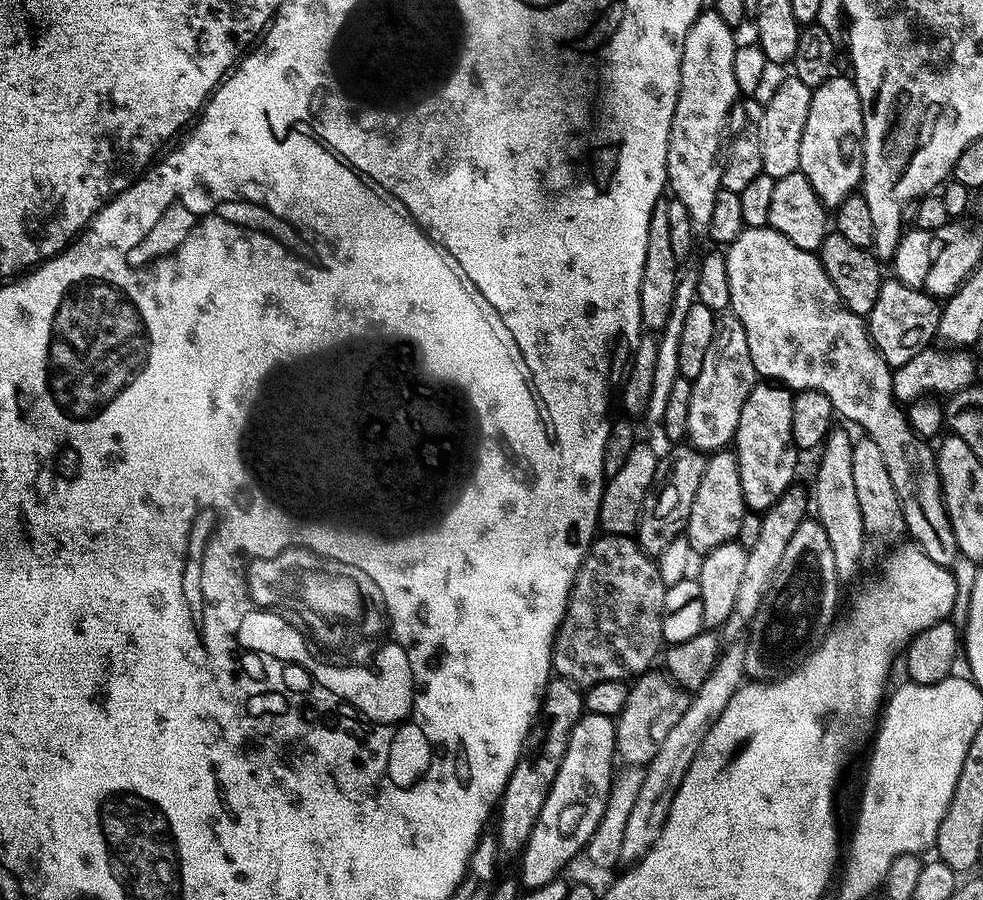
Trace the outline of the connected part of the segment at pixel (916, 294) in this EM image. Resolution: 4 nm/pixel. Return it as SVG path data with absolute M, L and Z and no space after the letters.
M895 278L885 279L881 283L878 302L874 302L874 310L870 310L866 323L873 346L880 351L889 368L895 370L910 362L914 354L929 347L937 339L940 331L940 309L941 305L925 291L914 290Z

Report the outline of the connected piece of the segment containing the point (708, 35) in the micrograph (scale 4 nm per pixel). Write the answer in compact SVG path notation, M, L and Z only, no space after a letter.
M714 10L701 11L700 17L690 26L684 43L682 66L680 67L680 93L672 119L672 133L668 143L668 182L671 195L686 206L686 212L692 219L692 227L706 230L710 226L710 213L714 211L714 198L720 193L722 178L722 144L720 135L724 132L724 123L732 112L740 96L738 82L734 82L734 54L738 47L737 33Z

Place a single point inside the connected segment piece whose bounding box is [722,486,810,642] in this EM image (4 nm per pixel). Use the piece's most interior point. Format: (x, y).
(777, 525)

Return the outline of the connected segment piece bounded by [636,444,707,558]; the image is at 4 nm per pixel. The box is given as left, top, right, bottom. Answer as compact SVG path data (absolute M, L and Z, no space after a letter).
M678 444L672 448L667 457L659 459L653 484L645 496L637 523L637 544L653 558L658 558L687 527L690 506L693 505L707 464L705 453L689 444Z

